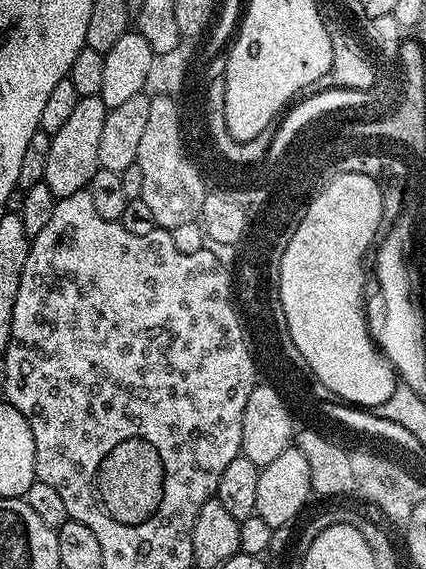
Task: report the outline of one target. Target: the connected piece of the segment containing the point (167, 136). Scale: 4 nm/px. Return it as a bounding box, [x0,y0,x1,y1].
[135,96,201,231]

